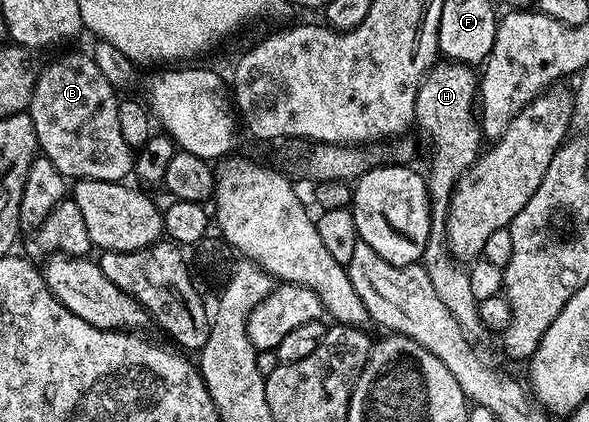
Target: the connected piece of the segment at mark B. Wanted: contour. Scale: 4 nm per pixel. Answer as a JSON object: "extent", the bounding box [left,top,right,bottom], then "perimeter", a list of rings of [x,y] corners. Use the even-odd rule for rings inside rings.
{"extent":[28,52,135,182],"perimeter":[[[72,52],[64,56],[58,57],[56,60],[52,61],[48,66],[41,67],[41,70],[37,73],[37,78],[34,86],[34,92],[31,94],[31,104],[28,109],[28,113],[31,116],[31,122],[34,124],[36,143],[39,151],[51,160],[51,163],[58,168],[61,175],[69,180],[75,180],[78,178],[82,179],[94,179],[94,180],[106,180],[107,182],[119,182],[125,181],[127,175],[129,176],[133,173],[135,167],[135,155],[133,147],[126,144],[126,140],[122,137],[122,132],[119,131],[119,121],[118,121],[118,106],[120,103],[119,97],[116,98],[118,94],[117,89],[112,83],[109,82],[108,78],[104,76],[98,64],[95,62],[94,58],[87,53],[82,54],[80,52]]]}

